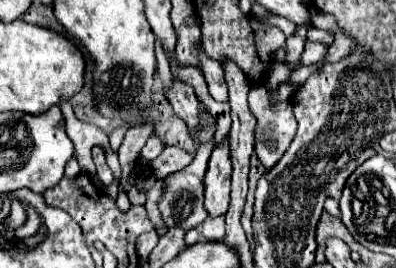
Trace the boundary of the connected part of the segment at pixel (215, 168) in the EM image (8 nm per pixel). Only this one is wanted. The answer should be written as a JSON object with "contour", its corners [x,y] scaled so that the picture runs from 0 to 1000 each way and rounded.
{"contour":[[[576,534],[540,549],[525,638],[515,668],[515,772],[530,810],[571,802],[576,787],[576,728],[581,728],[581,653],[586,653],[586,608],[581,608],[581,549]]]}

